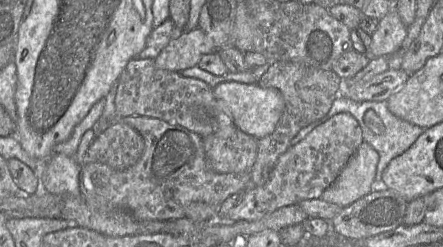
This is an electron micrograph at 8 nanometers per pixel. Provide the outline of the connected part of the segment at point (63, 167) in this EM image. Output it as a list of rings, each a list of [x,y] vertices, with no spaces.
[[[62,155],[49,160],[41,176],[42,186],[45,191],[52,194],[81,194],[79,176],[81,170],[74,156],[65,158]]]

